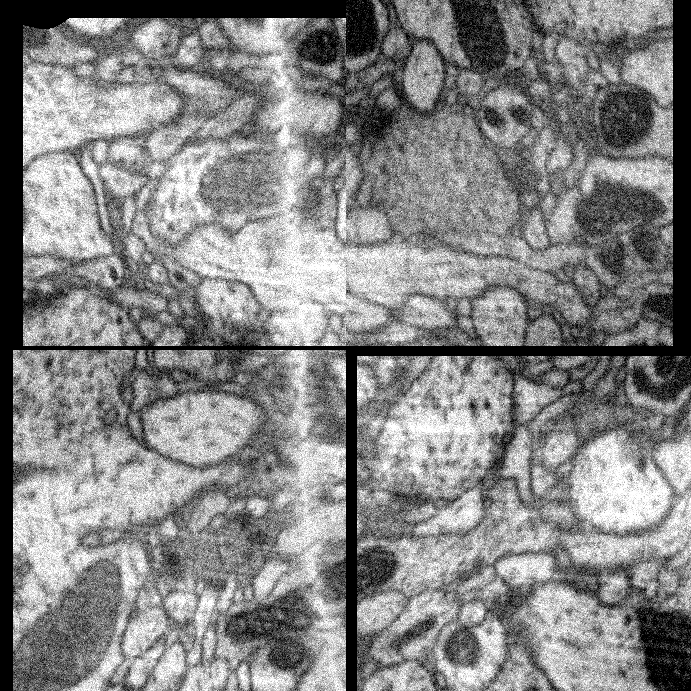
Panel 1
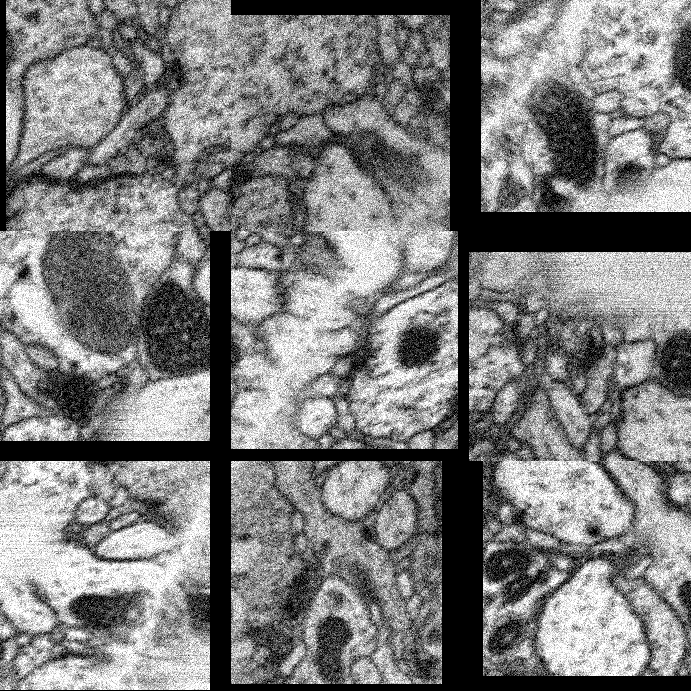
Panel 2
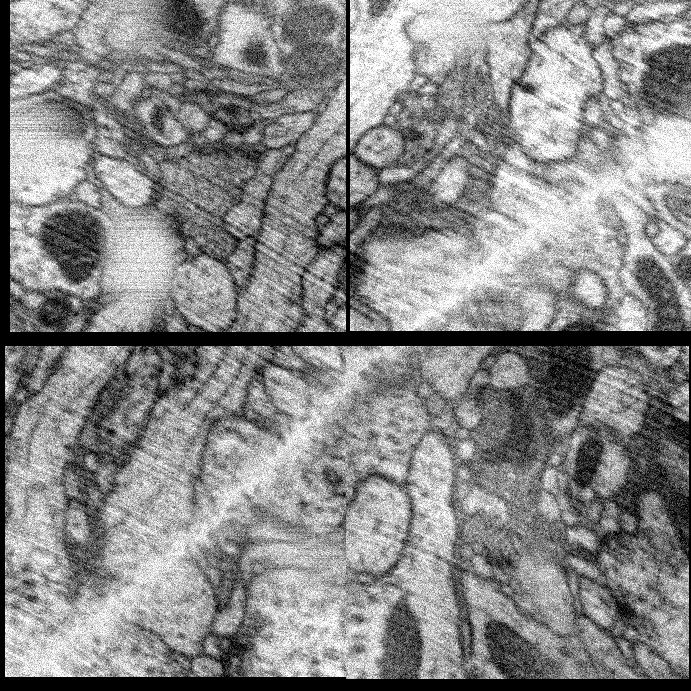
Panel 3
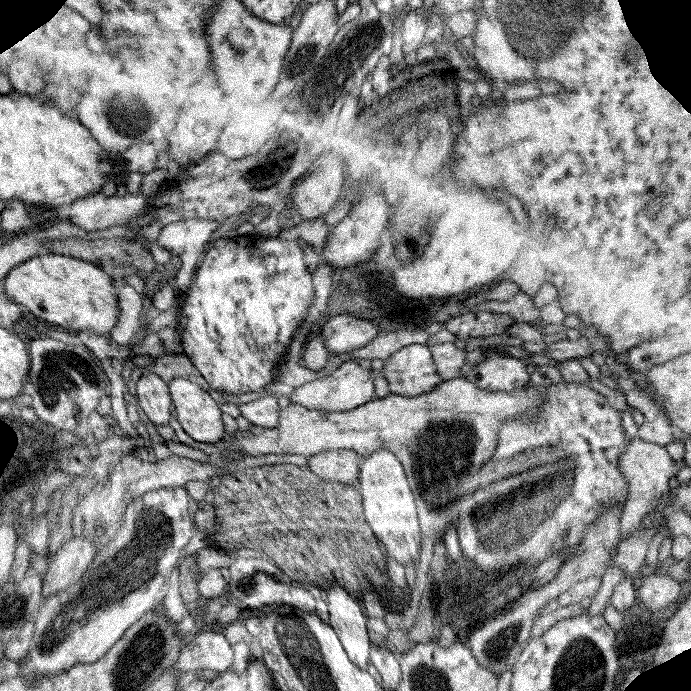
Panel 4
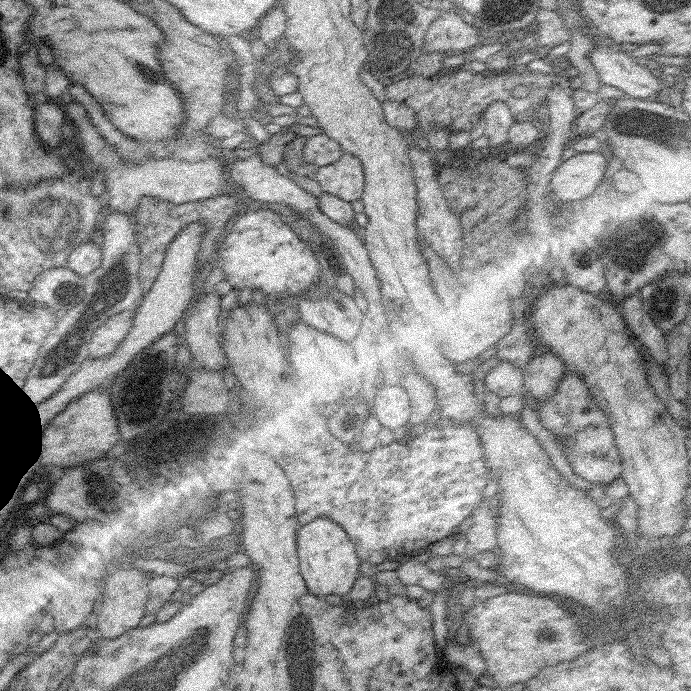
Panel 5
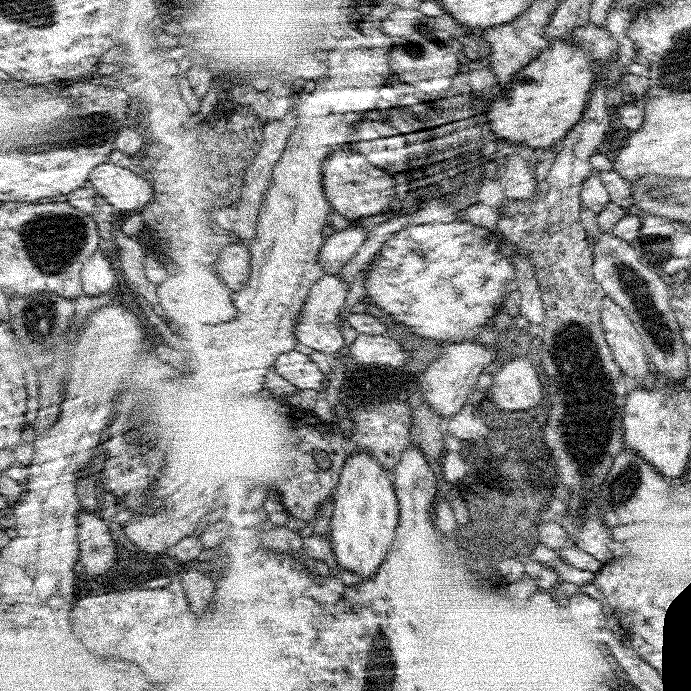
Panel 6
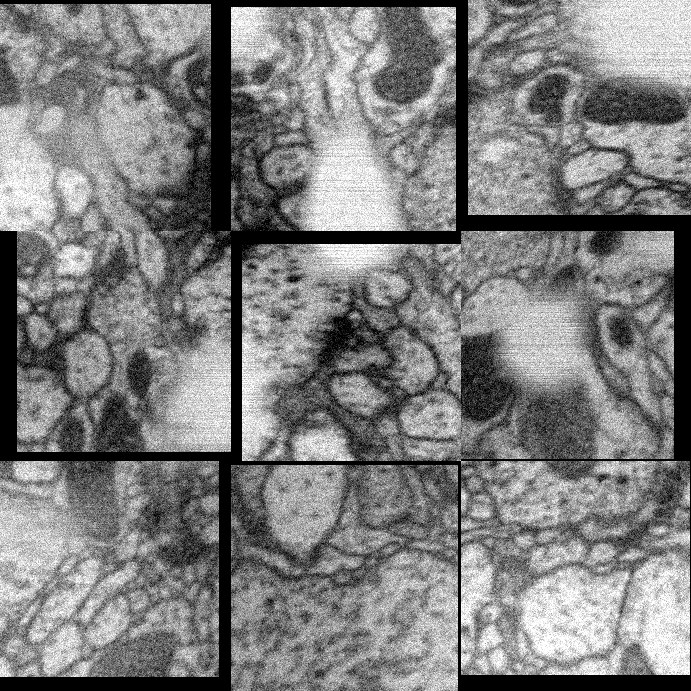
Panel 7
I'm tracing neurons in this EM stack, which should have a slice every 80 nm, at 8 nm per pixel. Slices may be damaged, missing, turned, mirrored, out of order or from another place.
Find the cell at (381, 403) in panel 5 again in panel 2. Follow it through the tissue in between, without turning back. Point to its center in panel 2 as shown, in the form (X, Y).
(249, 293)

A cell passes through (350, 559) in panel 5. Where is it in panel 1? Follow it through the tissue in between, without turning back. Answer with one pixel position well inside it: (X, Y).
(199, 429)

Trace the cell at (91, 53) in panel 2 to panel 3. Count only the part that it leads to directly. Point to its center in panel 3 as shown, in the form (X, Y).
(176, 600)

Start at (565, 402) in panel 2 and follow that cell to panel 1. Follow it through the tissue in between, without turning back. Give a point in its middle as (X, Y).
(462, 515)

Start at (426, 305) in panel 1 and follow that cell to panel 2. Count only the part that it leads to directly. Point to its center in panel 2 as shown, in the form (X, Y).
(314, 416)

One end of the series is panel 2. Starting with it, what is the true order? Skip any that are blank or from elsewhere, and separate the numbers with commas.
2, 7, 4, 1, 6, 3, 5

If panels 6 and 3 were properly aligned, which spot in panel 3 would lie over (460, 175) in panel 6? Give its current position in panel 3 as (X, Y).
(447, 175)

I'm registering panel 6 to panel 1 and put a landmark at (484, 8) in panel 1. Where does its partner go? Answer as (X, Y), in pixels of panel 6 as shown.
(72, 122)

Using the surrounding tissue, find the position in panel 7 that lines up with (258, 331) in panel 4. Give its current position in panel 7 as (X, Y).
(287, 320)

